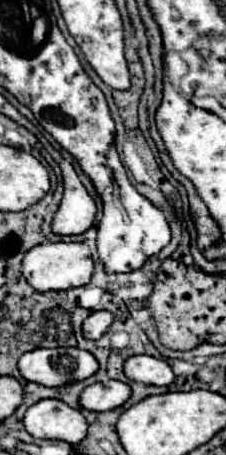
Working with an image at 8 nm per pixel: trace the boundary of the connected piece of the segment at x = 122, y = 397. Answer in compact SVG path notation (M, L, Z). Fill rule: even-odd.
M106 381L94 383L80 393L80 405L88 411L110 411L122 407L128 397L132 397L132 389L128 383L122 381Z

